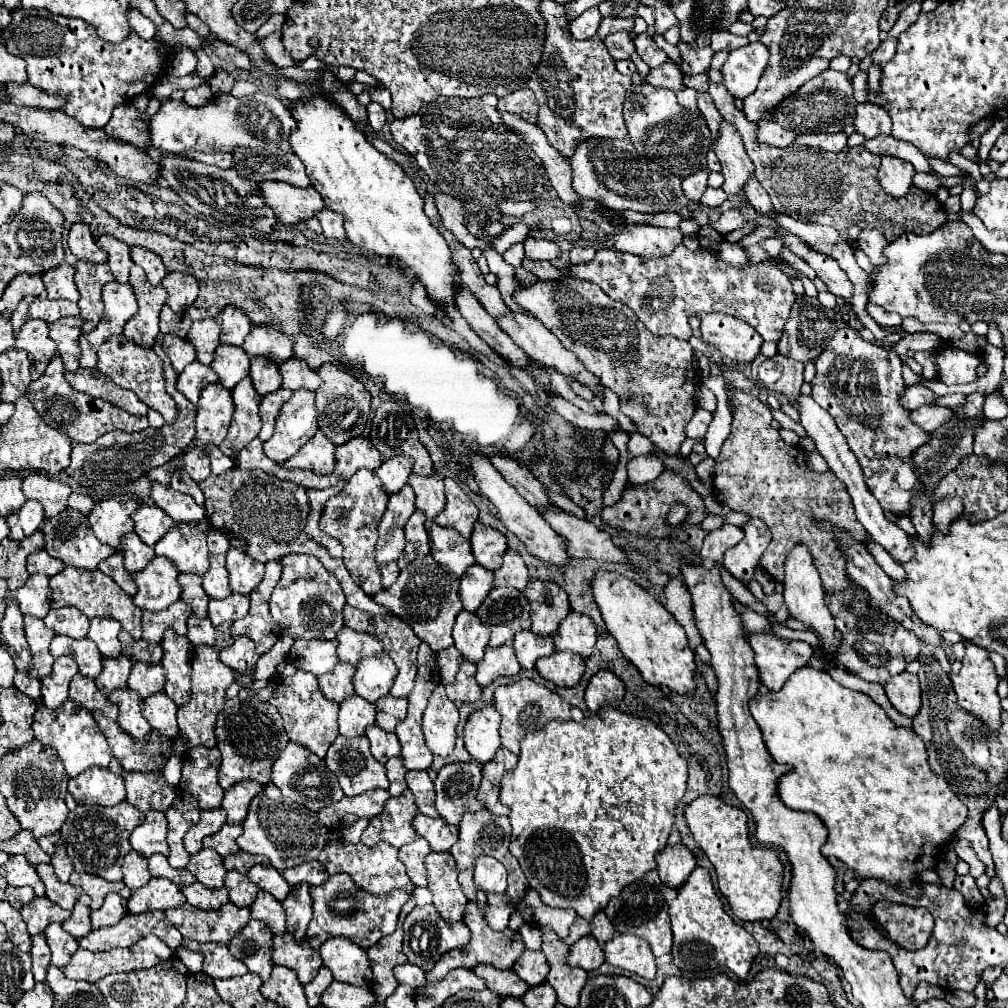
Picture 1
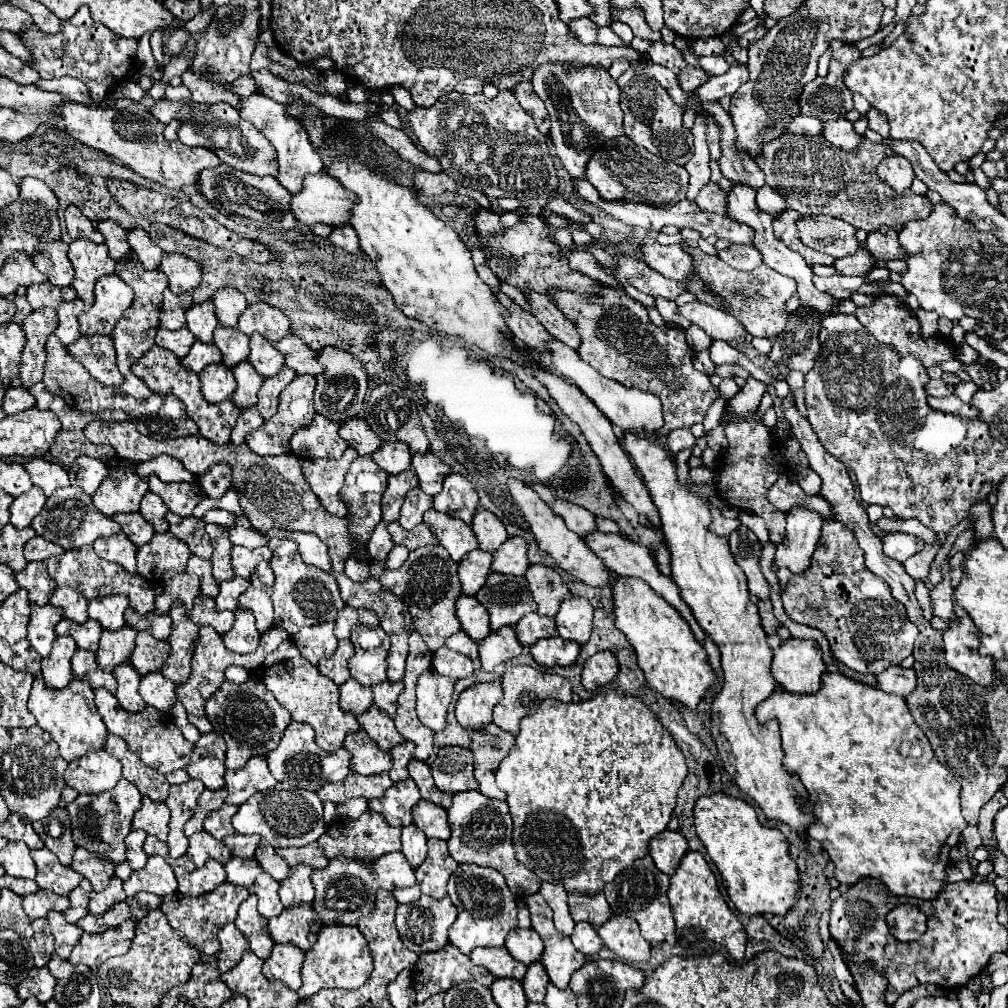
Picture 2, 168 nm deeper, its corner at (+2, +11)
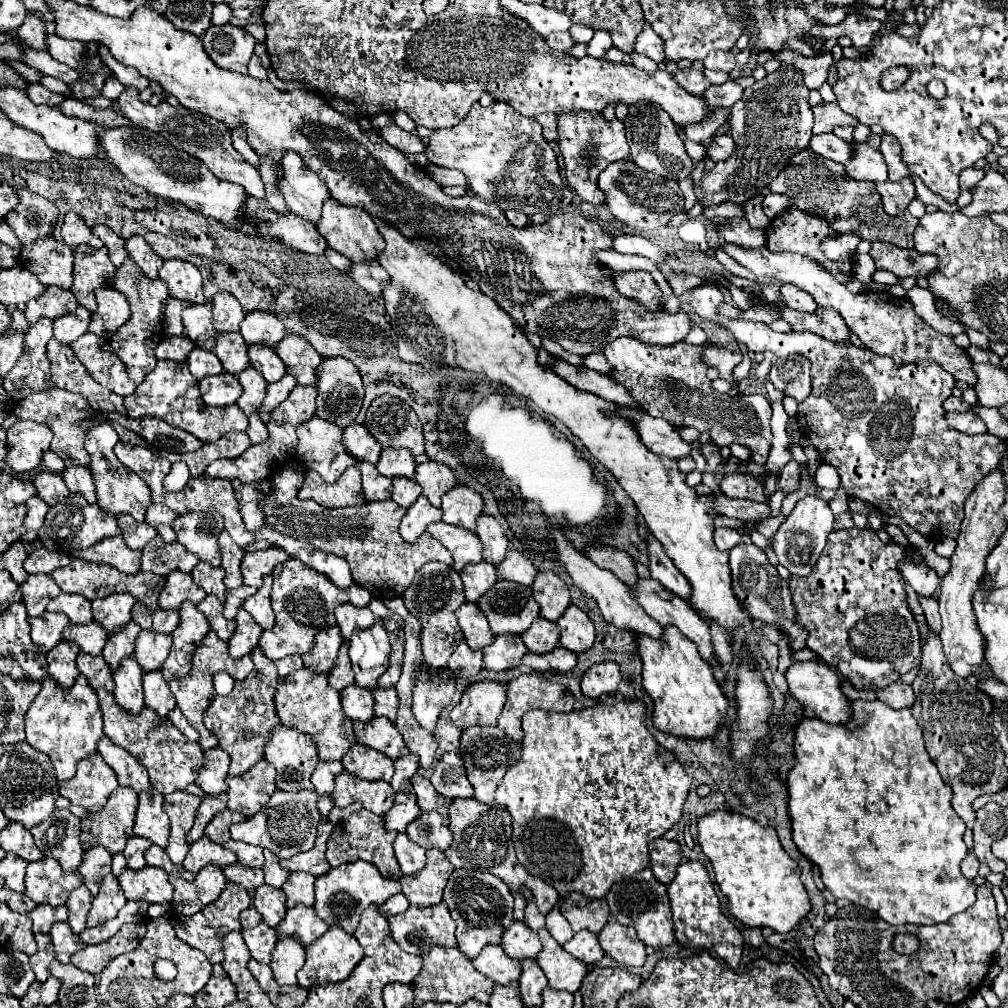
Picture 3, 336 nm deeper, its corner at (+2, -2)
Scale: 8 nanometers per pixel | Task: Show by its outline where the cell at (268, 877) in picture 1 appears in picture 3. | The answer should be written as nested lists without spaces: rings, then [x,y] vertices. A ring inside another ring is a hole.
[[[266,849],[266,851],[264,851],[264,857],[266,857],[264,867],[262,867],[262,871],[264,871],[264,879],[266,879],[268,885],[280,889],[280,887],[284,885],[286,877],[288,877],[288,871],[286,871],[284,867],[278,865],[278,857],[276,857],[272,851]]]

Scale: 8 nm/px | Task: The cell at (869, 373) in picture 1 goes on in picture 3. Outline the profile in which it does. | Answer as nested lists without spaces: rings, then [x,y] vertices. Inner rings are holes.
[[[704,283],[688,293],[688,305],[692,311],[708,321],[714,321],[728,329],[732,337],[748,347],[748,351],[772,351],[778,357],[802,353],[812,361],[812,393],[798,405],[798,425],[800,431],[812,441],[822,461],[832,465],[840,475],[840,487],[846,495],[872,503],[888,515],[904,519],[912,529],[926,537],[958,537],[958,529],[964,515],[964,501],[974,491],[974,487],[1000,467],[1002,453],[1006,451],[1004,439],[982,433],[982,435],[962,435],[952,429],[944,419],[942,401],[952,395],[954,377],[948,375],[934,361],[908,363],[904,367],[894,367],[892,359],[876,355],[866,347],[856,347],[846,341],[830,341],[816,333],[774,333],[766,323],[754,323],[744,319],[730,319],[720,315],[718,307],[724,303],[722,291]]]

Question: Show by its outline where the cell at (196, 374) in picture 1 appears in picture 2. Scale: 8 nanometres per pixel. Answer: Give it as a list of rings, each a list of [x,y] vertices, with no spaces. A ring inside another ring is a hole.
[[[194,342],[190,352],[182,358],[182,364],[190,368],[192,372],[200,372],[212,362],[222,362],[222,354],[214,344],[204,344],[204,342]]]

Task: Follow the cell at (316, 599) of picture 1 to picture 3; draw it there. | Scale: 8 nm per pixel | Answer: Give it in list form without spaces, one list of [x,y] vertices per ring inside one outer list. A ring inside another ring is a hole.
[[[288,559],[286,563],[280,563],[272,571],[272,577],[274,577],[274,585],[272,585],[270,599],[272,599],[272,609],[276,613],[276,625],[270,631],[264,631],[258,641],[258,647],[262,649],[262,653],[272,661],[288,657],[292,653],[304,655],[312,647],[312,639],[318,631],[324,631],[324,629],[336,625],[334,609],[340,603],[350,601],[358,607],[364,607],[372,599],[372,595],[360,585],[352,585],[350,589],[334,587],[334,583],[330,583],[330,579],[326,579],[322,573],[306,567],[298,559]]]

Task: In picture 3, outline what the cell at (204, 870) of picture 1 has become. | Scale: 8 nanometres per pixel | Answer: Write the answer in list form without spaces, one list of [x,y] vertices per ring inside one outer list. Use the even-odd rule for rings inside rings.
[[[202,837],[190,845],[190,851],[182,865],[192,875],[198,875],[198,871],[204,869],[206,865],[226,867],[226,865],[234,865],[234,863],[236,863],[236,855],[232,851],[226,851],[222,845],[210,841],[208,837]]]

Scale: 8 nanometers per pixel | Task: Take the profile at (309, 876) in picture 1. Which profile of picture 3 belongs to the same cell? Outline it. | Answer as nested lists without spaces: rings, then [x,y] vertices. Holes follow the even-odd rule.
[[[320,823],[318,843],[306,853],[298,853],[286,861],[280,861],[280,865],[286,867],[288,871],[304,871],[304,873],[310,873],[314,877],[328,873],[330,865],[326,863],[326,841],[330,837],[330,831],[332,831],[330,823]]]

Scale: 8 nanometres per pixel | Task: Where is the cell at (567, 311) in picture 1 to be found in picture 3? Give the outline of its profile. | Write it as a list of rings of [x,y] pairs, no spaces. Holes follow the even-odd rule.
[[[618,337],[608,343],[602,353],[612,367],[612,379],[624,385],[632,399],[650,415],[666,419],[674,427],[694,427],[700,433],[710,433],[712,441],[718,447],[730,443],[740,443],[752,449],[752,461],[758,465],[766,463],[768,451],[772,445],[770,433],[770,401],[760,393],[748,393],[734,399],[730,395],[720,395],[712,389],[710,379],[706,377],[708,365],[702,361],[702,347],[674,343],[668,347],[642,343],[634,337]]]

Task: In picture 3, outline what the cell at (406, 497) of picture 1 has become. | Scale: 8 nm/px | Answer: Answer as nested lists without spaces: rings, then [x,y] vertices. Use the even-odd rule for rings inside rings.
[[[394,479],[394,491],[392,501],[396,501],[400,507],[410,507],[420,495],[420,487],[414,479]]]

